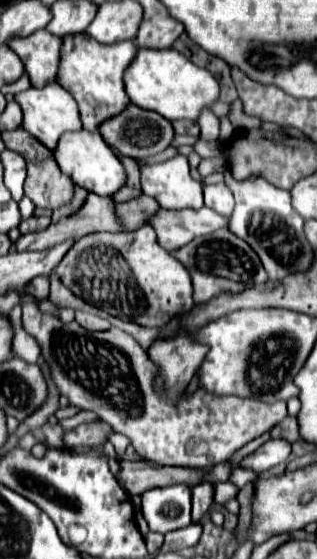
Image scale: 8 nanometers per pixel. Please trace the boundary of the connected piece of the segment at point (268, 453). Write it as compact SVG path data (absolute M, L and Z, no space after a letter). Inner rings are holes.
M279 438L279 440L267 440L263 446L259 446L253 454L249 454L249 458L245 458L245 462L241 464L243 468L251 468L257 474L271 470L275 466L279 466L281 462L285 462L291 454L291 446L287 440Z

